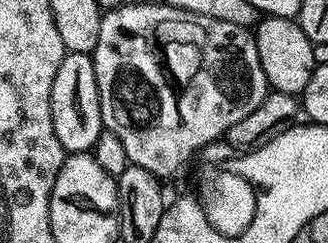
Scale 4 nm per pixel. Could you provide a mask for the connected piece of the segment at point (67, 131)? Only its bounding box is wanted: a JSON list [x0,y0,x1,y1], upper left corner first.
[51,51,103,153]

